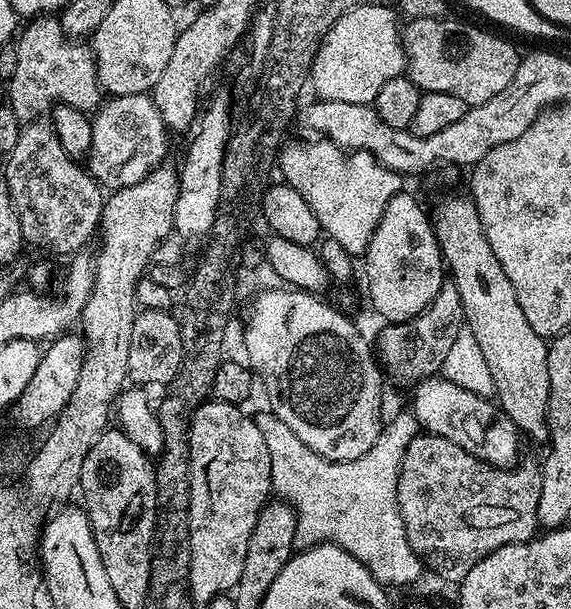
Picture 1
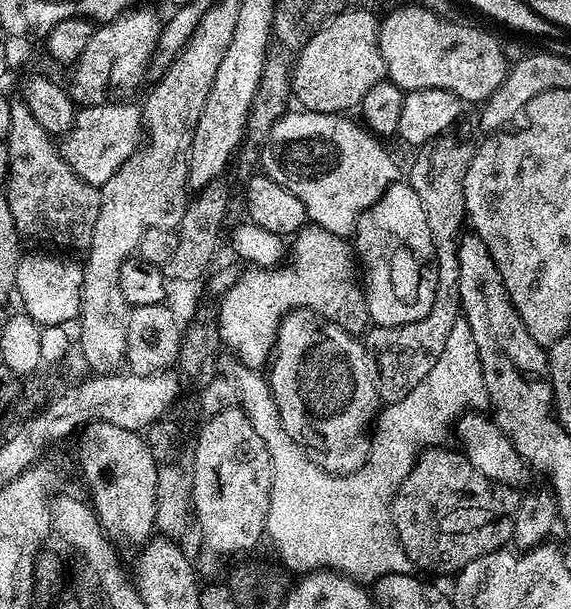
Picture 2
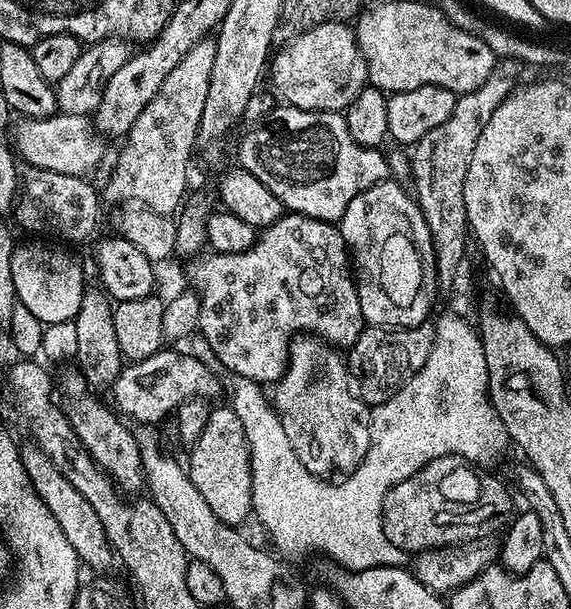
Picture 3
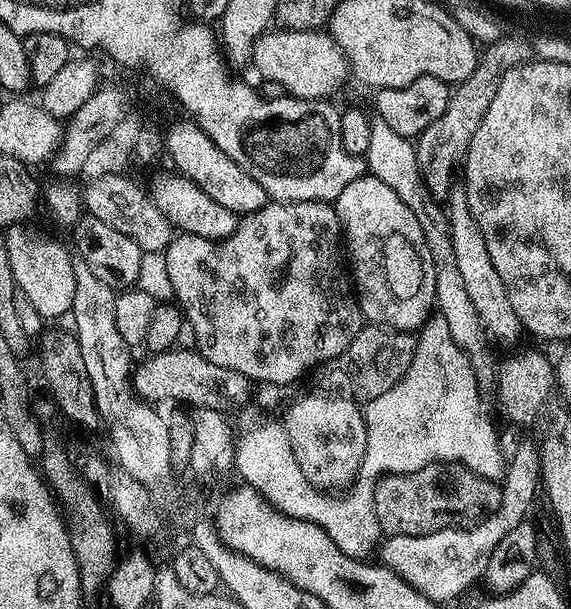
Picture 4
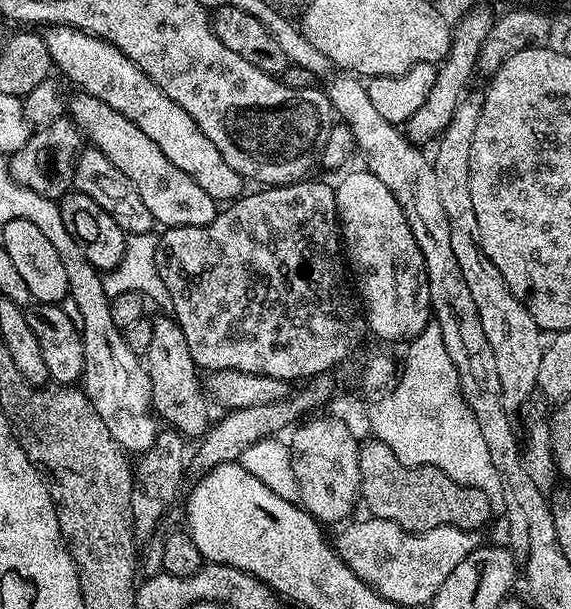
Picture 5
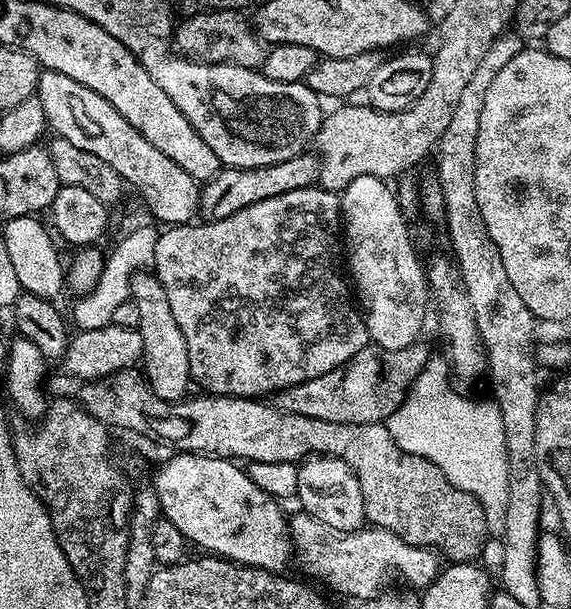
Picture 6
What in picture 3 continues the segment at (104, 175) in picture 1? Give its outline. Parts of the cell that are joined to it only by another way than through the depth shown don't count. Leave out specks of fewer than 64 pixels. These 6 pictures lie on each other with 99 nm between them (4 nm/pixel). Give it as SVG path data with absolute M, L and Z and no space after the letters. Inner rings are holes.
M57 114L46 118L20 118L15 124L11 129L11 132L13 131L11 143L14 145L15 155L35 168L67 176L87 177L88 172L94 171L99 166L100 159L104 156L105 141L89 117Z

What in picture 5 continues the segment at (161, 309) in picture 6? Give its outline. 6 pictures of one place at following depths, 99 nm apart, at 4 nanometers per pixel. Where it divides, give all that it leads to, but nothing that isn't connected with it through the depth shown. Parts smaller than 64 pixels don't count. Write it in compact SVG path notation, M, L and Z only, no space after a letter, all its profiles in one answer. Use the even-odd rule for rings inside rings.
M171 315L158 316L152 321L153 337L146 355L146 367L152 387L152 407L155 415L165 425L177 430L182 437L203 437L210 427L210 419L208 420L210 400L204 391L194 358L190 358L190 346L186 346L186 334L182 334L182 330Z

